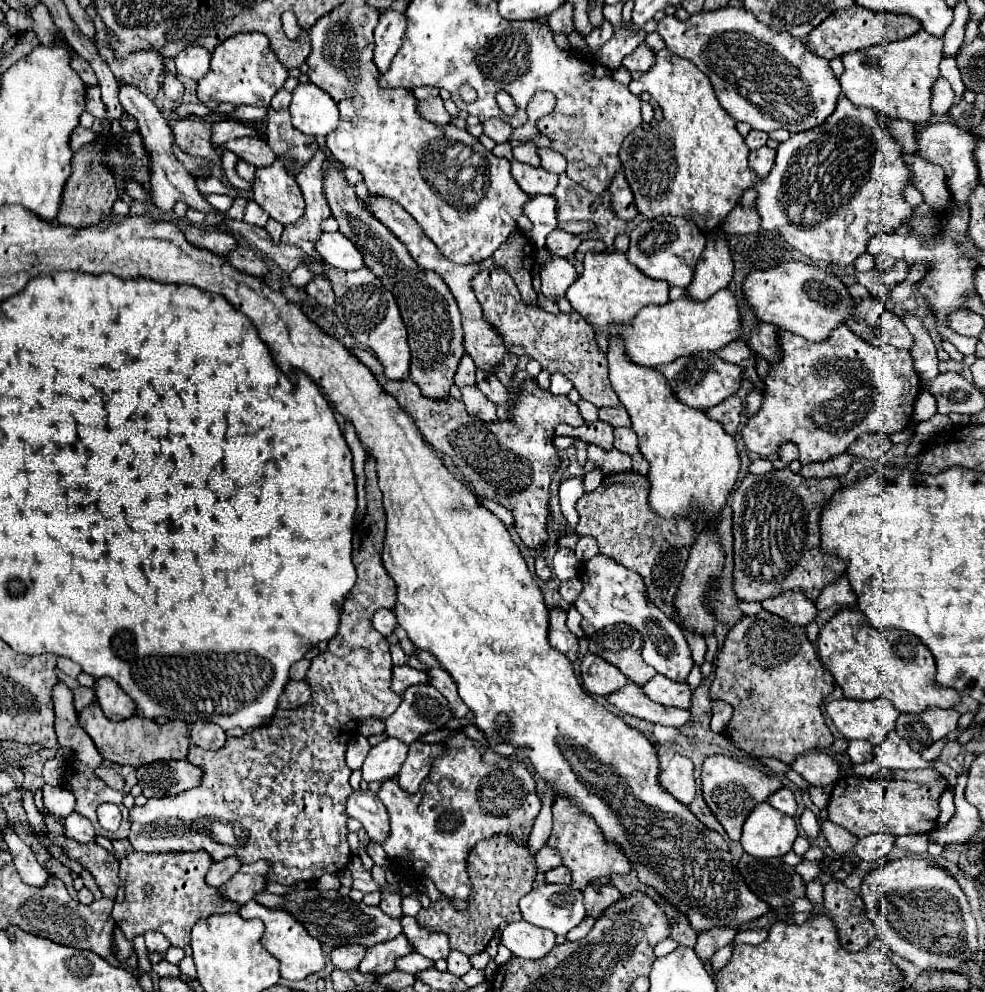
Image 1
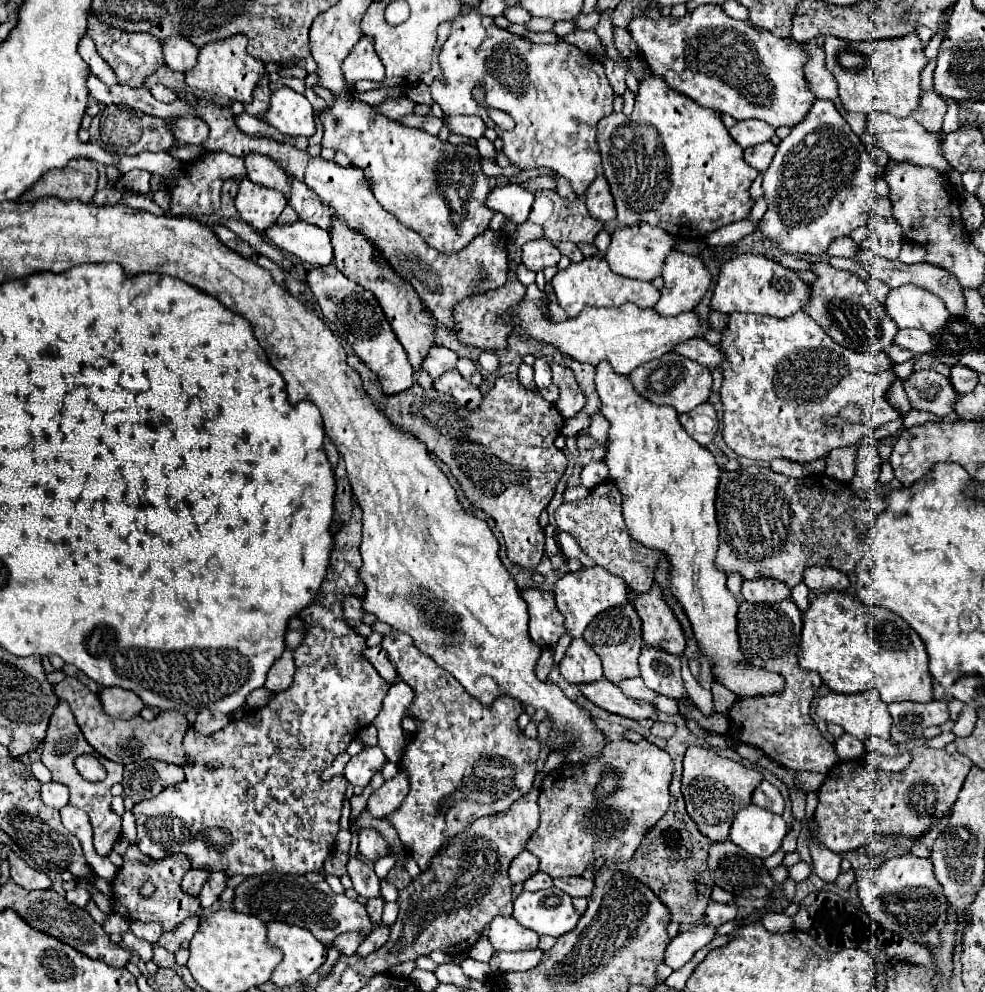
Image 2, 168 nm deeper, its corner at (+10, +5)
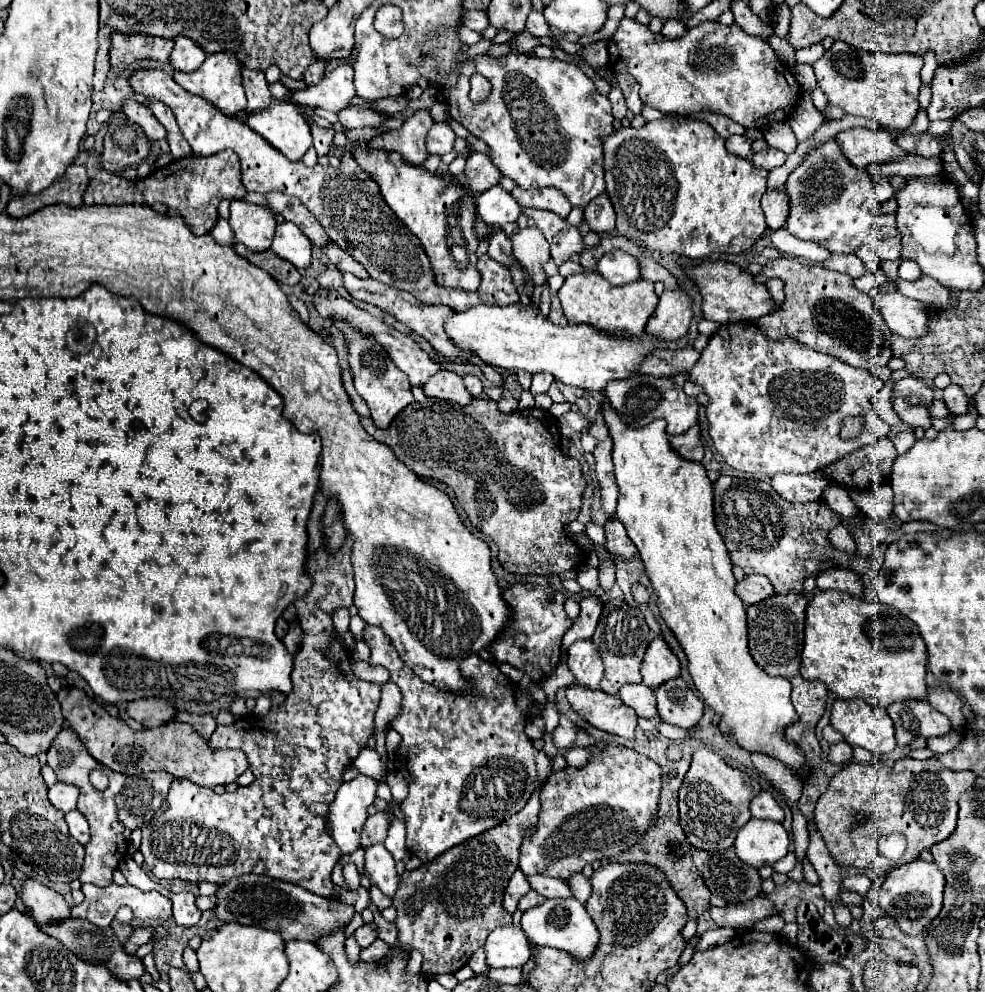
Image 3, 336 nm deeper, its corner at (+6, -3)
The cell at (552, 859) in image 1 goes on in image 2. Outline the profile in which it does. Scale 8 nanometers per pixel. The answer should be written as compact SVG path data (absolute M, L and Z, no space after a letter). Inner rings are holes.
M528 850L520 852L520 854L512 860L512 864L510 864L512 884L528 880L532 874L538 872L538 868L540 868L540 862L538 862L538 858L536 858L534 854L530 854Z

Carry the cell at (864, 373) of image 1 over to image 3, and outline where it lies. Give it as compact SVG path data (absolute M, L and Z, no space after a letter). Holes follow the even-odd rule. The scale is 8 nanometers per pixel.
M732 322L720 326L718 332L712 334L708 346L700 352L700 360L694 364L690 380L708 396L706 418L714 448L728 466L742 472L762 474L768 478L778 472L816 472L818 468L828 466L832 460L868 446L890 432L890 426L880 420L872 406L872 396L882 388L882 382L876 380L868 370L856 370L836 362L836 358L828 358L828 354L804 350L804 346L792 342L792 338L786 338L784 342L772 342L752 322ZM850 416L862 416L864 430L856 438L842 440L842 420Z

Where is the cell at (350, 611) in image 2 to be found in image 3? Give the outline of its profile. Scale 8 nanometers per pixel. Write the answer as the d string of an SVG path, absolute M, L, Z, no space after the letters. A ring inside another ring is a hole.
M336 608L334 614L332 614L332 622L334 622L334 628L338 632L346 632L348 630L348 622L350 622L348 608Z

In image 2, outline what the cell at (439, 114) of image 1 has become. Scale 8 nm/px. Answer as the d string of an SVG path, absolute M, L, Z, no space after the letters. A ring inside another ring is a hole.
M400 96L400 98L388 98L376 110L380 110L380 114L392 120L402 120L404 116L414 114L414 108L416 108L416 102L412 102L408 96Z

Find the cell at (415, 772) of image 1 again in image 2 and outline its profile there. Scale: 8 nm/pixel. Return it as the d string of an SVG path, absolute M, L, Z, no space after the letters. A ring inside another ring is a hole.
M400 768L400 772L398 772L394 778L386 780L386 782L368 798L368 810L370 810L370 814L376 816L376 818L384 818L384 816L388 816L390 812L394 812L394 810L402 804L402 800L406 798L408 788L410 788L410 786L408 786L408 778L406 778L406 774L404 774L402 768Z

